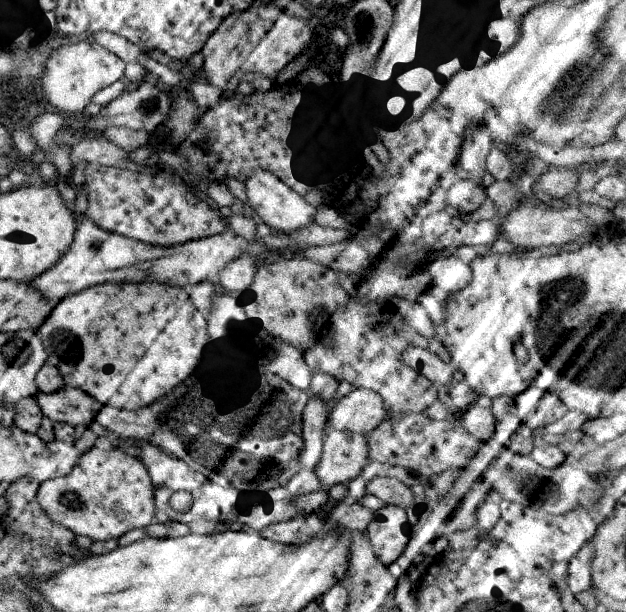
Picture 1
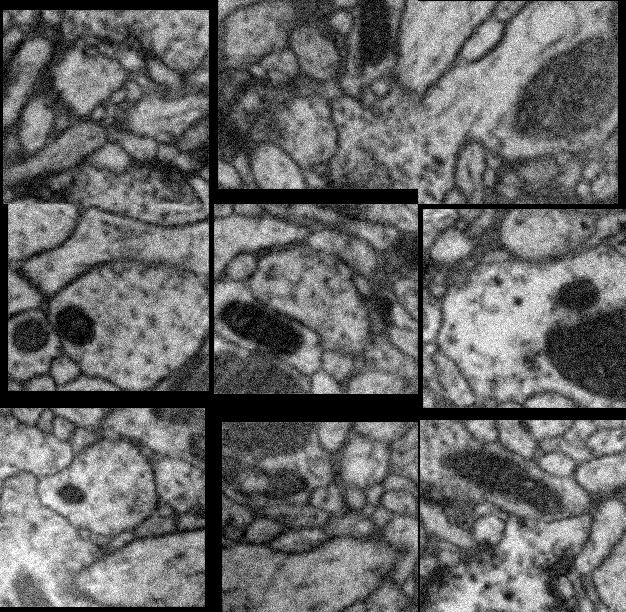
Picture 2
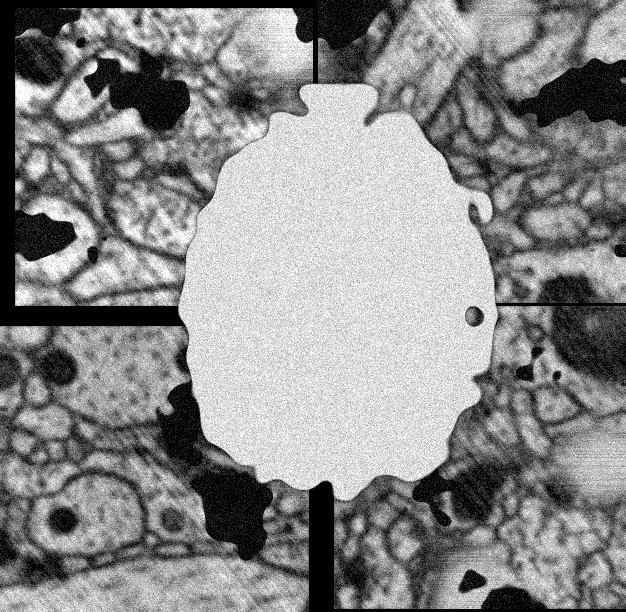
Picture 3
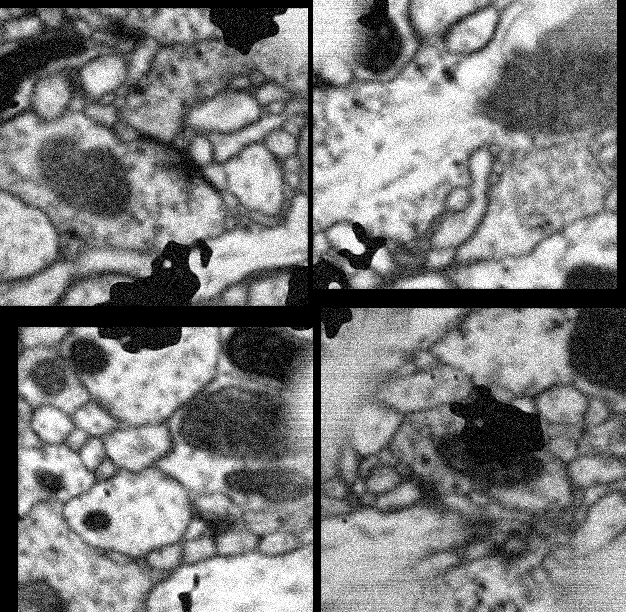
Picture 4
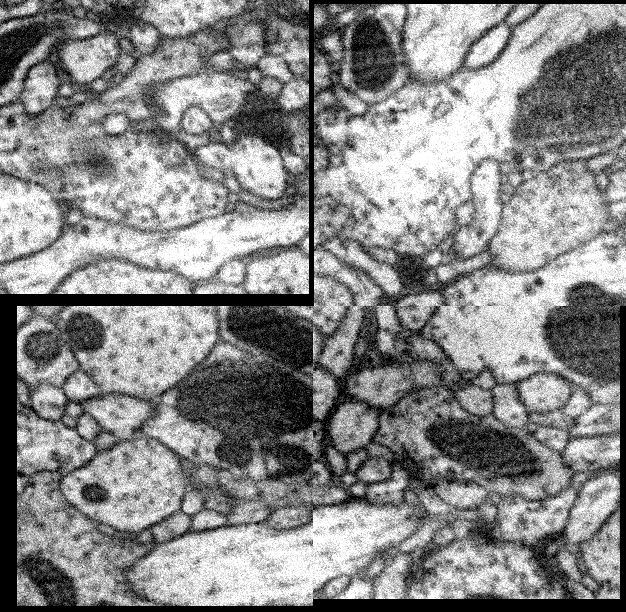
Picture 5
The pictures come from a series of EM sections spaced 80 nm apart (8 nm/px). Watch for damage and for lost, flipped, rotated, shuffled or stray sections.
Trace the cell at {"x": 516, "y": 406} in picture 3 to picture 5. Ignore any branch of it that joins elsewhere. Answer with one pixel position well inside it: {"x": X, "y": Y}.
{"x": 507, "y": 407}

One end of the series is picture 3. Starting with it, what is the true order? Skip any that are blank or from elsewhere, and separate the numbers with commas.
3, 1, 2, 5, 4

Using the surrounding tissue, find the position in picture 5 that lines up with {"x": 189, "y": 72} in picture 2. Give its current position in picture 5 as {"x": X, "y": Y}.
{"x": 183, "y": 49}

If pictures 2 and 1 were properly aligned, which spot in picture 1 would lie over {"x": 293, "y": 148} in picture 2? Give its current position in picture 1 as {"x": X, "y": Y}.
{"x": 284, "y": 163}

